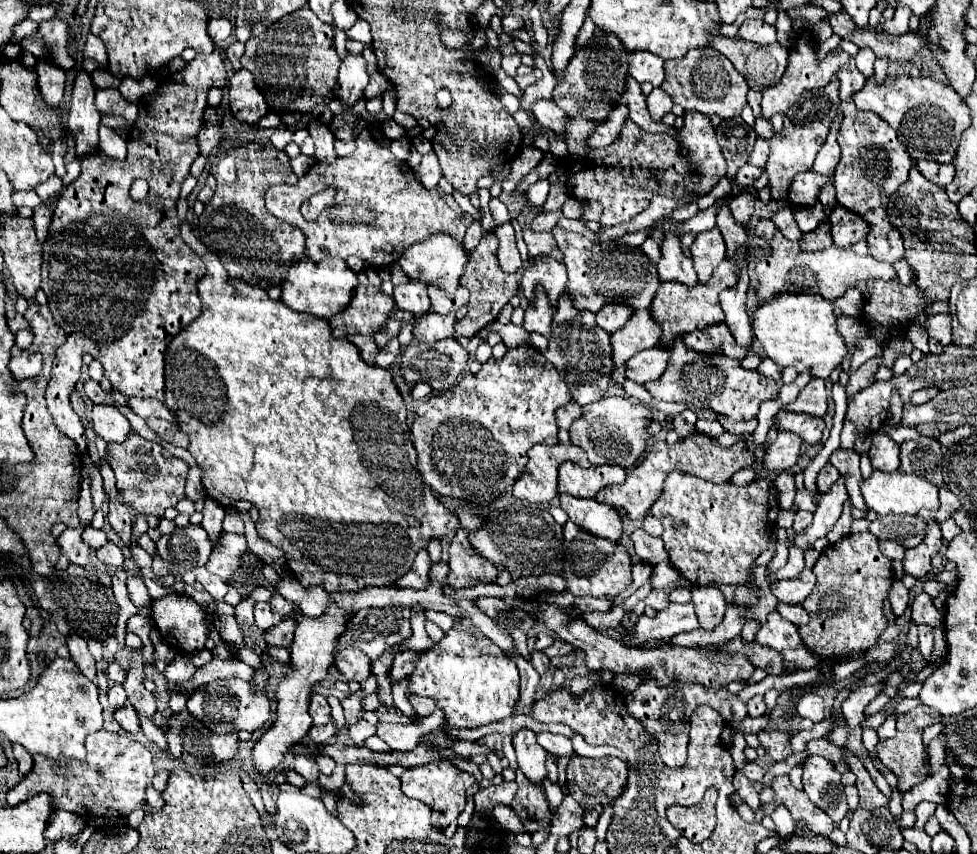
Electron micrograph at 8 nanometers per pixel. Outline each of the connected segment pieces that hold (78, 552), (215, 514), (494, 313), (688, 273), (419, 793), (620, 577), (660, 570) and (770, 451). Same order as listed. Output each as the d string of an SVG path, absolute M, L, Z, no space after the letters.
M81 524L79 528L73 528L73 530L67 528L57 538L57 544L61 548L61 554L69 560L69 564L87 566L87 562L89 562L89 546L81 540L81 532L85 528L87 528L85 524Z
M205 500L205 510L203 510L203 522L201 526L205 528L205 532L209 534L211 542L215 544L217 538L223 534L223 528L221 528L221 522L225 518L225 510L219 502L213 502L213 500Z
M485 234L485 236L481 238L479 246L477 246L477 248L473 250L473 254L469 256L467 268L465 268L465 272L461 274L459 284L465 286L465 288L471 292L471 300L469 300L467 316L455 324L455 334L457 334L457 336L467 336L467 338L475 336L481 328L485 328L487 324L491 324L493 320L497 320L501 308L503 308L513 296L517 296L517 292L519 292L515 274L505 274L505 272L499 268L499 262L495 260L497 248L499 248L497 236L495 236L495 234Z
M667 236L661 248L661 262L657 264L661 282L681 282L685 286L697 284L697 274L693 274L693 262L681 252L681 244L677 238Z
M449 760L429 762L429 764L423 764L423 766L417 766L417 768L409 768L409 770L403 772L403 776L399 780L401 780L401 790L403 790L405 796L421 800L427 806L431 806L431 826L437 828L437 830L443 830L457 820L457 816L465 808L467 788L475 784L475 778L471 774L463 772L455 764L451 764Z
M573 522L563 526L565 534L565 568L563 576L567 580L567 590L573 596L609 596L611 600L631 584L631 558L625 546L609 542L599 536L591 536L579 530Z
M665 560L665 562L655 566L653 576L651 576L651 584L653 586L667 586L667 588L671 588L671 586L683 586L683 588L691 590L691 584L677 572L677 568L669 560Z
M781 432L781 436L767 448L767 454L763 458L763 468L775 472L791 468L799 458L799 448L801 448L801 438L797 438L797 434Z

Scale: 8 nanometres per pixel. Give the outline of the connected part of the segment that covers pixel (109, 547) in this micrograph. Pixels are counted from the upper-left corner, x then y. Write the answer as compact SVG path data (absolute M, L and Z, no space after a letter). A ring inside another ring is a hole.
M107 542L105 546L97 548L95 556L97 556L101 562L105 562L105 564L111 564L111 566L115 566L115 568L123 568L123 552L121 552L121 548L115 546L113 542Z

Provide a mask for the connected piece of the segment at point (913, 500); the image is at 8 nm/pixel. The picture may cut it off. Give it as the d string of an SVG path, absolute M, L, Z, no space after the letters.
M873 472L871 478L861 484L861 492L863 492L865 504L881 516L885 516L885 514L917 514L921 508L927 508L927 510L939 508L939 488L933 482L927 482L915 474Z

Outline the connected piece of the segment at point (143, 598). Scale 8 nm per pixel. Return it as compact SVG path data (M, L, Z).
M131 576L127 580L127 588L129 588L129 598L131 602L141 610L141 608L147 608L151 604L151 596L147 592L147 586L143 582L143 578L139 576Z

